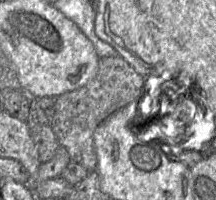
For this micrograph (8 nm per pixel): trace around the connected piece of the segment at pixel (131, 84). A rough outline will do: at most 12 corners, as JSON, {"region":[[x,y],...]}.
{"region":[[101,57],[86,85],[55,97],[50,125],[71,161],[96,169],[95,129],[138,100],[144,78]]}

